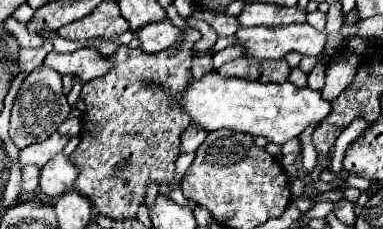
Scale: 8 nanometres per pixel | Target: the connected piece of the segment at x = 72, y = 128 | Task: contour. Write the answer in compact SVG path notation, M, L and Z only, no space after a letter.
M73 117L73 119L63 121L61 127L59 127L59 133L61 135L69 135L69 137L79 135L79 131L81 131L81 119L79 117Z

